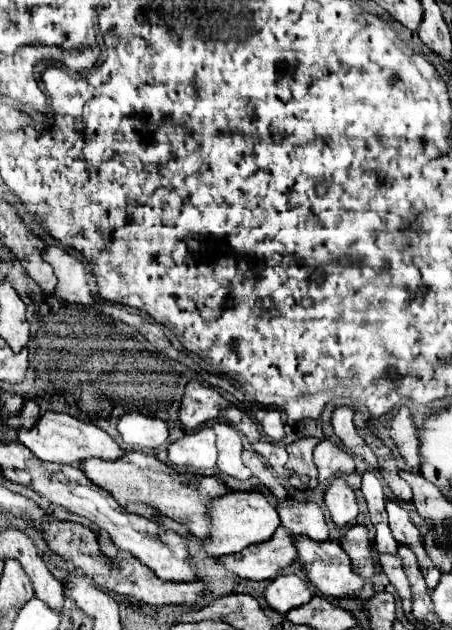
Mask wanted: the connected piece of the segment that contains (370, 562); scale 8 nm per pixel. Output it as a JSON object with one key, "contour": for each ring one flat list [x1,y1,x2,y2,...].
{"contour":[[355,524,351,526,345,536,341,538,343,548,347,550,349,558,351,558,351,566,357,574,369,578,375,574,377,570,377,560,375,560,375,550,373,550,373,542,369,540,369,532,363,524]]}

